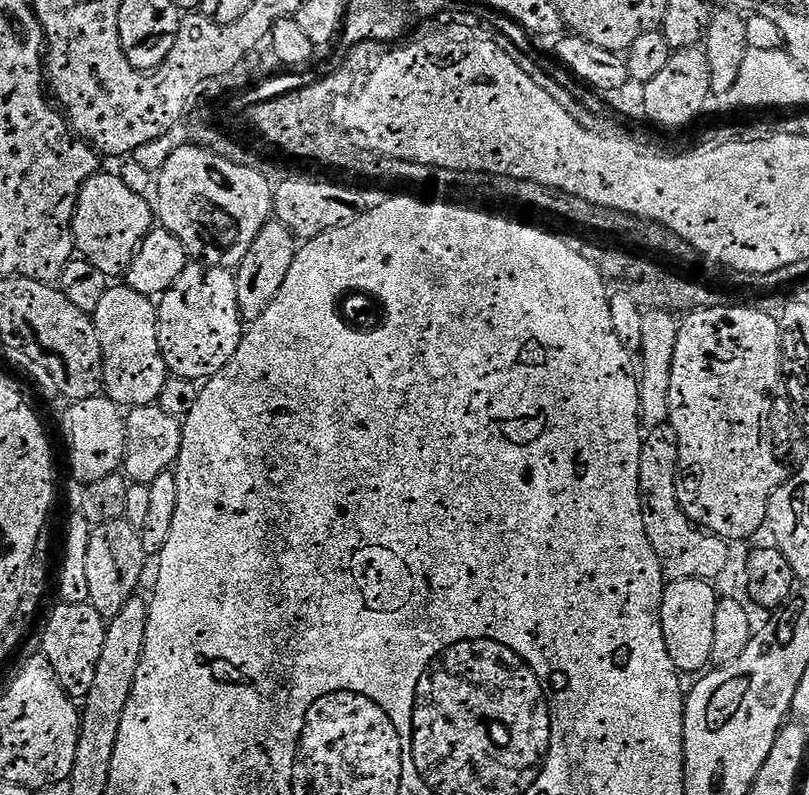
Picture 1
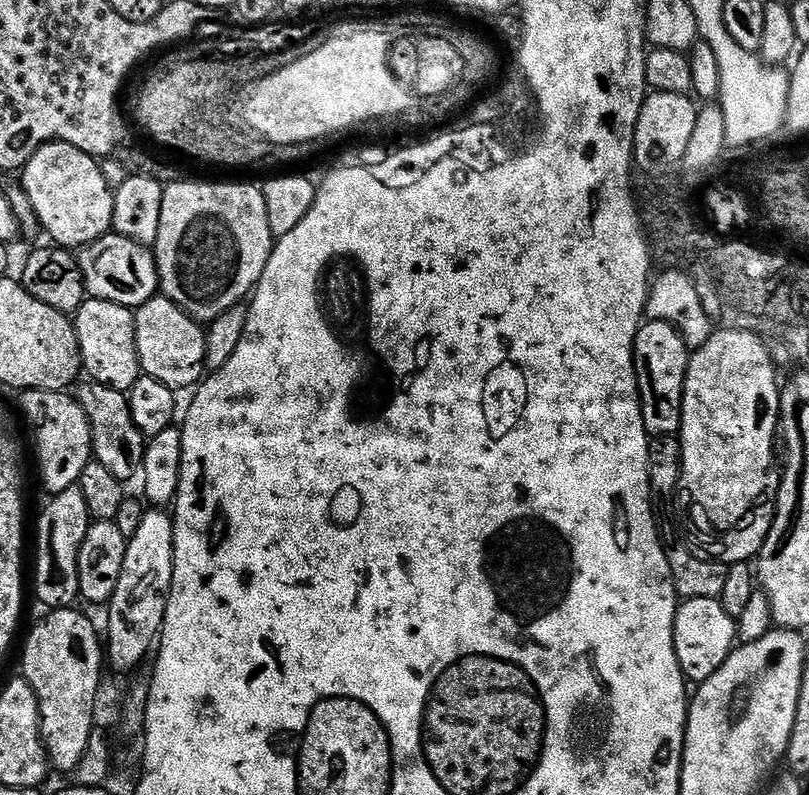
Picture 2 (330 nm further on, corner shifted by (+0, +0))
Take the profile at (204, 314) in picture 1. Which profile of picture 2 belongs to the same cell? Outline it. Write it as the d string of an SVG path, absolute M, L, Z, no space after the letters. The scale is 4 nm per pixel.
M157 294L151 300L147 300L141 308L135 309L134 315L136 317L136 349L141 373L162 382L167 388L173 390L188 387L191 389L199 385L206 372L205 329L197 321L191 320L179 306L167 300L163 294Z

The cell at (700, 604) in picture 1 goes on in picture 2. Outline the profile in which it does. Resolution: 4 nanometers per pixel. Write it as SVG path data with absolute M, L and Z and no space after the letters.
M694 598L684 600L677 607L674 622L674 646L678 654L678 662L689 681L703 682L710 679L722 666L722 662L726 662L726 658L738 644L736 623L734 617L726 614L719 599Z

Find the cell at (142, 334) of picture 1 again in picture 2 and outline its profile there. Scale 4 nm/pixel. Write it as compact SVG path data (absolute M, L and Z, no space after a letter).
M85 299L80 309L74 314L76 325L76 338L80 347L80 363L85 373L89 372L91 379L98 384L105 384L114 390L127 393L134 386L134 382L140 377L140 359L136 349L136 317L133 309L126 306L118 306L114 302L105 300Z

